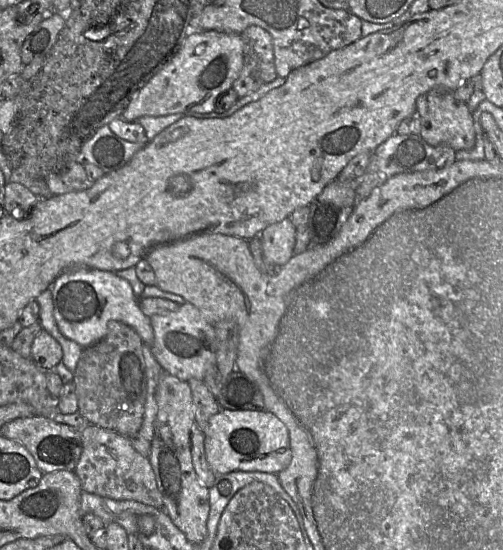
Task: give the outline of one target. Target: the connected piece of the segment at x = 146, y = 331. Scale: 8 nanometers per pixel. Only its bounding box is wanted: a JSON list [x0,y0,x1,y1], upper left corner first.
[50,267,154,348]

